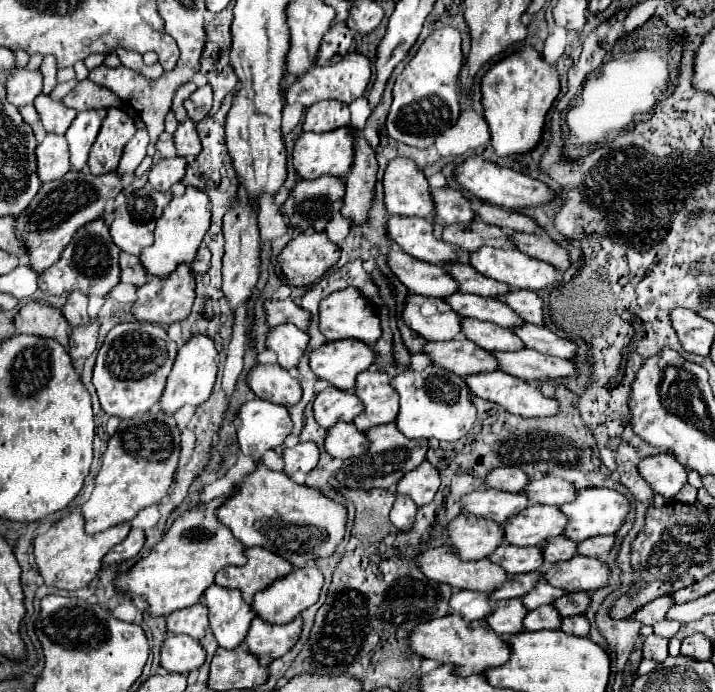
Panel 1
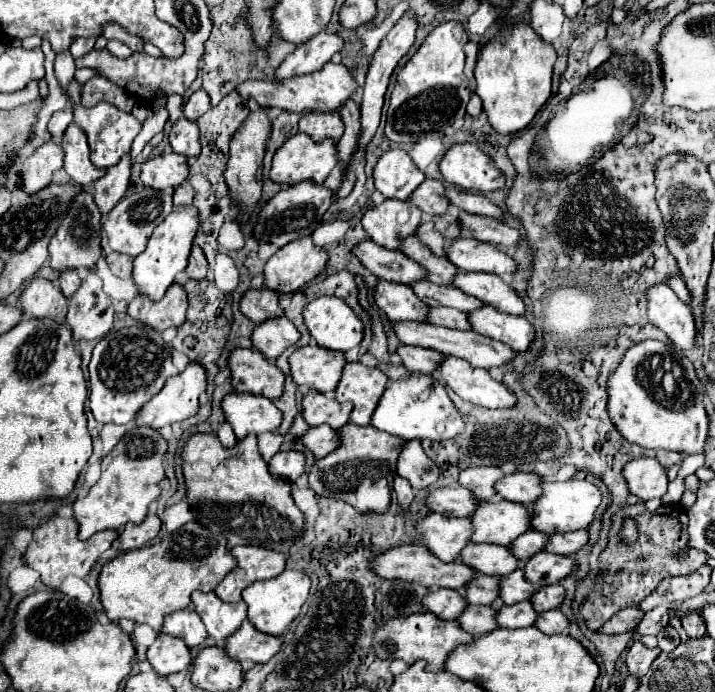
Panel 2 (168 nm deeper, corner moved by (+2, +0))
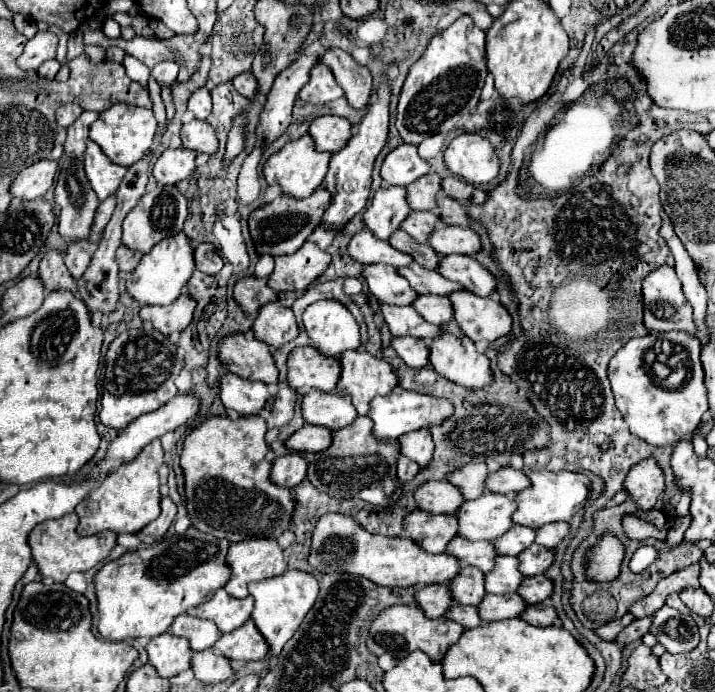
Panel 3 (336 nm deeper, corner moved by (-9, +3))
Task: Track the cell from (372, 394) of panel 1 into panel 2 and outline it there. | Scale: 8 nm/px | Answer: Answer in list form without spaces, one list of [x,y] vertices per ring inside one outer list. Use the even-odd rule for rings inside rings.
[[[350,362],[344,366],[334,396],[340,402],[350,400],[354,404],[350,414],[352,424],[368,426],[372,422],[372,410],[376,410],[376,402],[380,400],[386,382],[388,376],[380,368],[366,368],[360,362]]]

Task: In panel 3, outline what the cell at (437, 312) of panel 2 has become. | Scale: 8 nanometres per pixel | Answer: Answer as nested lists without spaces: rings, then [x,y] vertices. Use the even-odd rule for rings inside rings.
[[[417,295],[413,307],[415,307],[415,311],[419,311],[419,315],[423,315],[423,319],[427,323],[433,323],[433,325],[441,325],[441,323],[447,323],[453,319],[451,303],[447,297]]]

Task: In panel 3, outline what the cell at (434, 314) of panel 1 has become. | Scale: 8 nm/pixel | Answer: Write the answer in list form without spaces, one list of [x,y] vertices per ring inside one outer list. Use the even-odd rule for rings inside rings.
[[[363,265],[361,277],[367,281],[369,291],[381,301],[391,305],[411,305],[415,301],[415,291],[409,287],[407,279],[397,275],[391,265]]]

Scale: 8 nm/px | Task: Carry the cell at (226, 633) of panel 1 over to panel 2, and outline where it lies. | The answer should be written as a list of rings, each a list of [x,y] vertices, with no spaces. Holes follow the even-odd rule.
[[[192,592],[192,602],[196,612],[200,614],[208,634],[216,640],[216,644],[224,644],[228,636],[232,636],[246,618],[246,604],[236,602],[228,604],[220,600],[214,592]]]

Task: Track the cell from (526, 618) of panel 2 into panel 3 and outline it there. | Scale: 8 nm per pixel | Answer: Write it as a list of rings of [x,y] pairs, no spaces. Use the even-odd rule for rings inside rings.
[[[517,593],[511,595],[485,595],[483,603],[477,605],[479,617],[483,623],[487,621],[499,621],[499,619],[511,619],[519,617],[519,613],[527,607],[523,599]]]

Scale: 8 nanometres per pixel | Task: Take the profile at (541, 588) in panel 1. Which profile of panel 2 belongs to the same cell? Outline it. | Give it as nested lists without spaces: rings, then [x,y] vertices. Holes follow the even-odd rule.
[[[516,570],[512,572],[510,576],[504,576],[502,582],[500,582],[500,600],[508,606],[516,604],[516,602],[524,602],[524,600],[530,600],[532,594],[536,594],[536,586],[532,586],[532,582],[528,582],[524,578],[524,572],[522,570]]]

